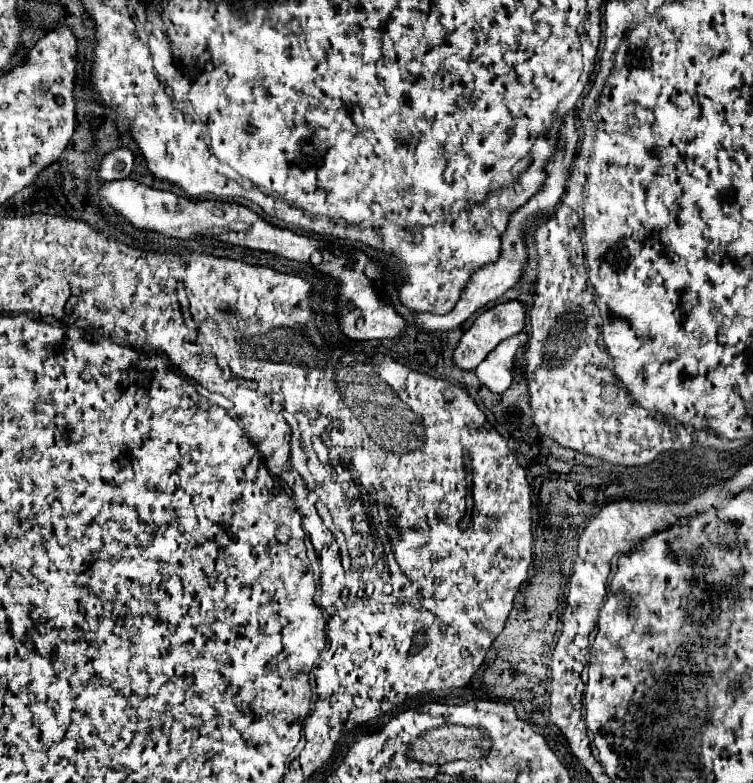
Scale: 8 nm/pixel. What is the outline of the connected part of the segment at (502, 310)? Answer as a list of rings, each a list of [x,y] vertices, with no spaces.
[[[508,301],[508,303],[500,303],[488,311],[484,311],[474,323],[472,327],[462,335],[458,347],[454,349],[454,355],[452,355],[452,363],[456,367],[462,367],[464,371],[474,371],[482,361],[484,357],[504,339],[520,333],[524,329],[524,305],[518,303],[518,301]]]

